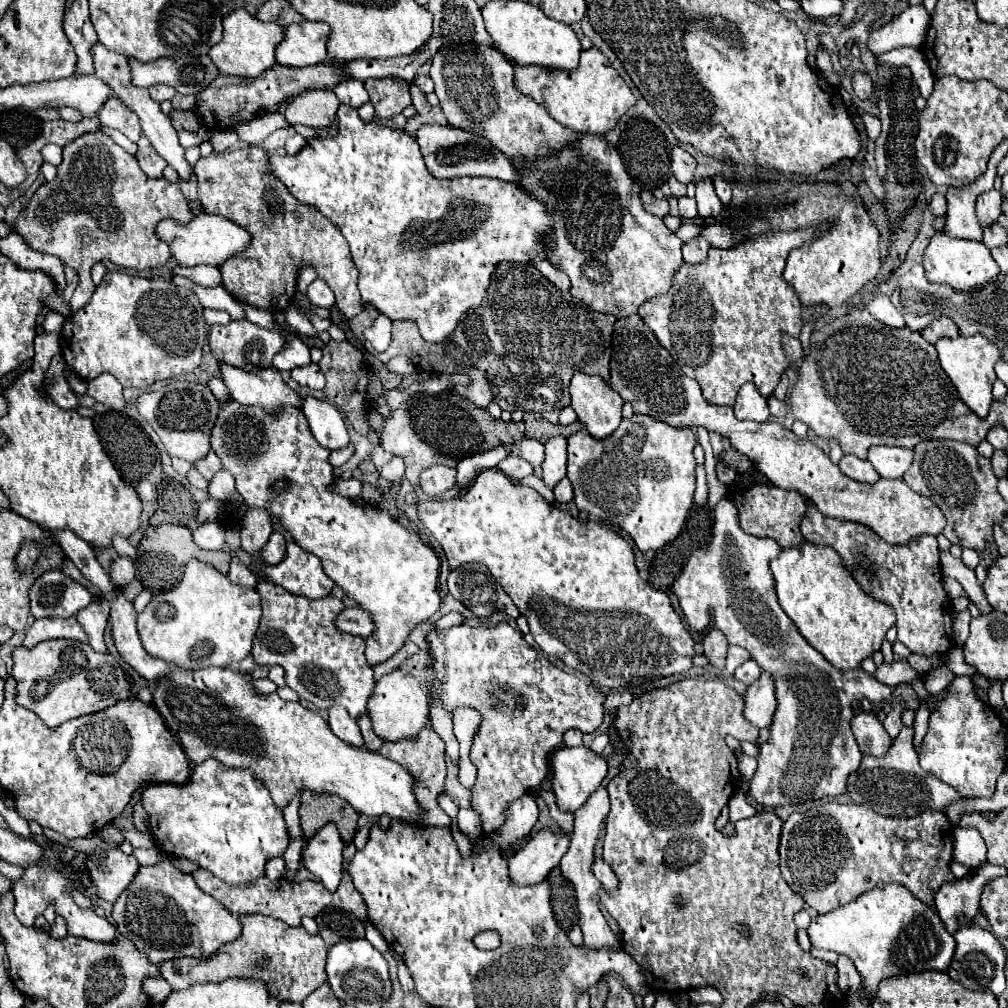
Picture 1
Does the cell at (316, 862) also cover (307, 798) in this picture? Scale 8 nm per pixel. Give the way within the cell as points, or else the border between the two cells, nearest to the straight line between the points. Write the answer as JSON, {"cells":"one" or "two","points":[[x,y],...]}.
{"cells":"two","points":[[305,840],[310,840],[326,825],[334,824],[338,828],[342,841],[345,844]]}

